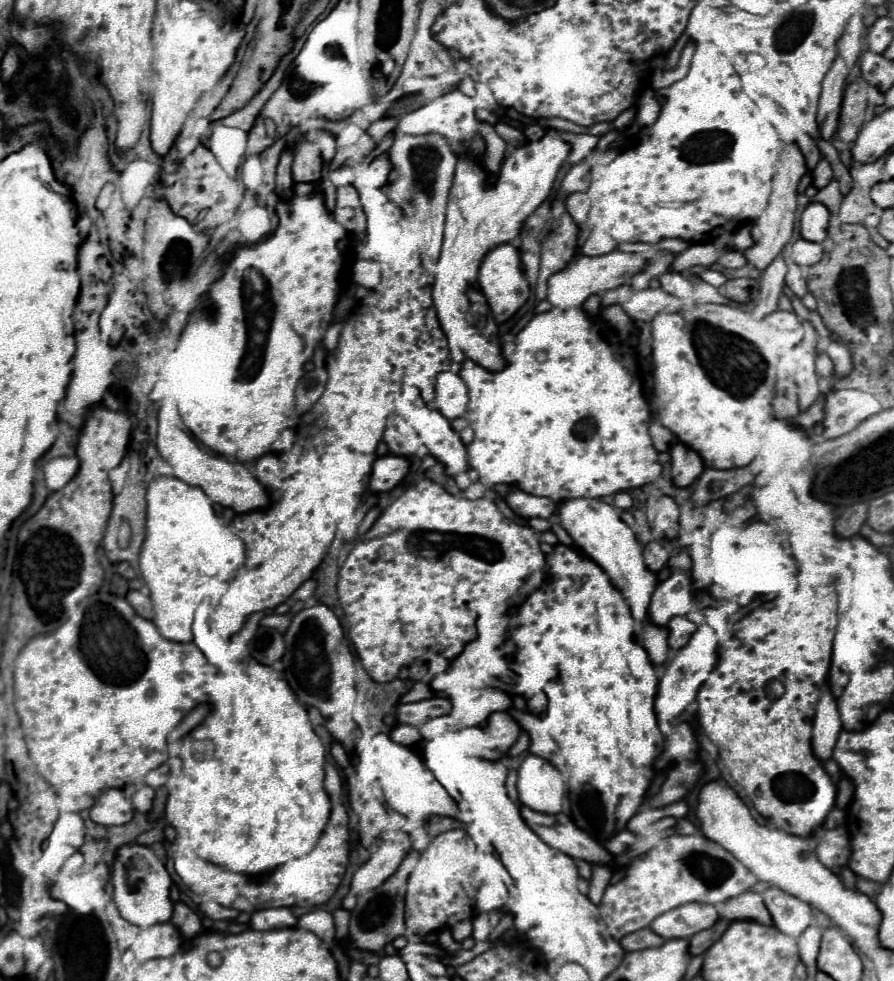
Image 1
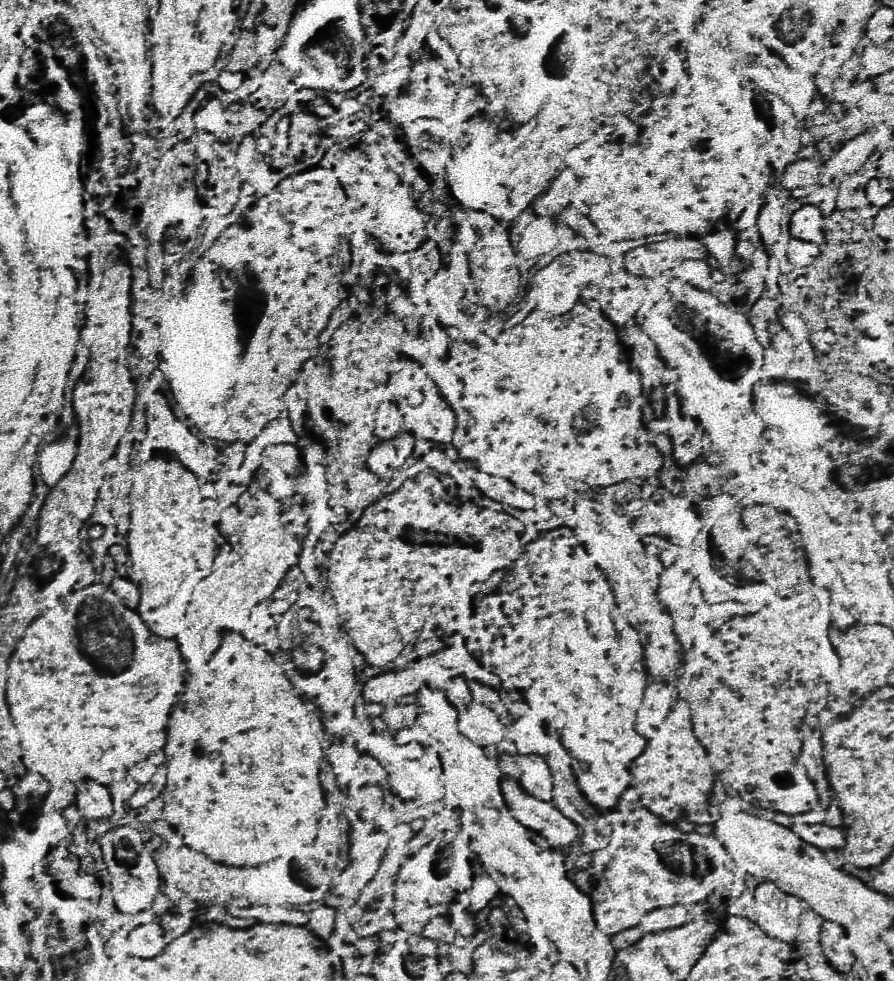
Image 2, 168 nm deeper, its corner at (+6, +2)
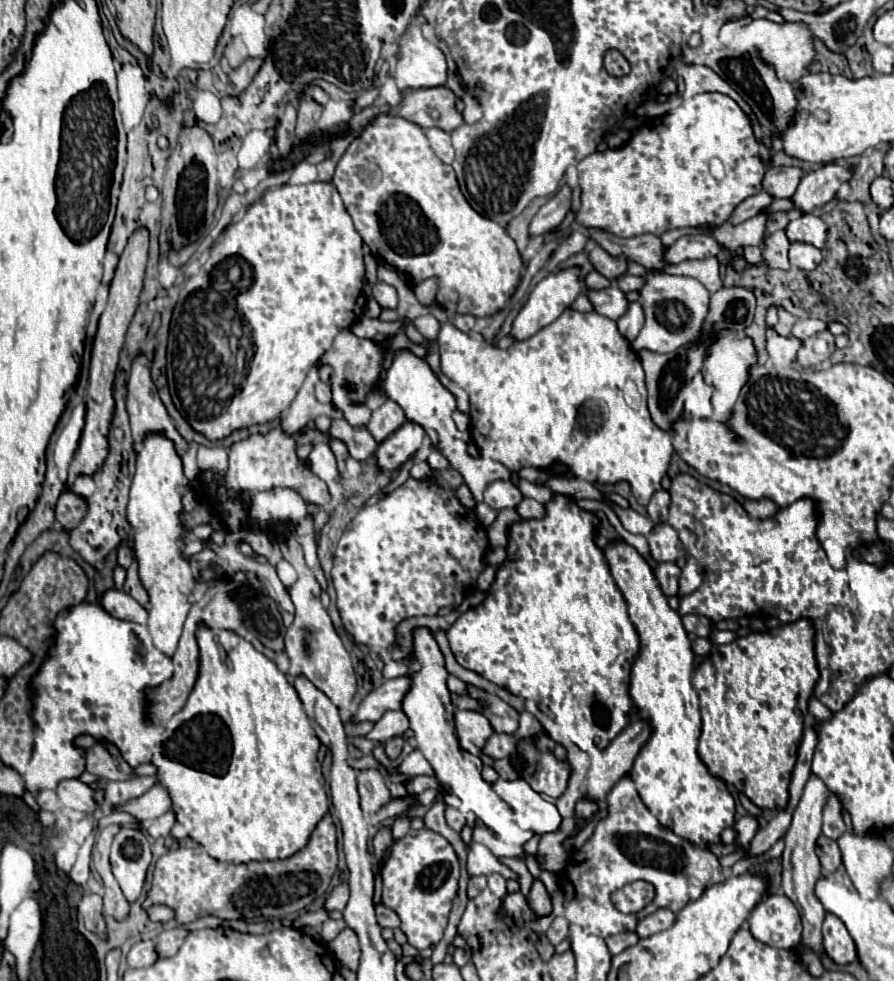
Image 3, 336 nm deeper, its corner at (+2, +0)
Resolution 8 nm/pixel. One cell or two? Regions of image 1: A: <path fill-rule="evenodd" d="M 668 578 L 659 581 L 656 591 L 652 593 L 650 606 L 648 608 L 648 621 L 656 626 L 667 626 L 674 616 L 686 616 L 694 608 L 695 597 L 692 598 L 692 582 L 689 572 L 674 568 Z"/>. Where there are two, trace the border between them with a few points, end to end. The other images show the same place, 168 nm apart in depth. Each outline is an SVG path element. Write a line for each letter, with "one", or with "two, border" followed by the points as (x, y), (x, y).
A: one

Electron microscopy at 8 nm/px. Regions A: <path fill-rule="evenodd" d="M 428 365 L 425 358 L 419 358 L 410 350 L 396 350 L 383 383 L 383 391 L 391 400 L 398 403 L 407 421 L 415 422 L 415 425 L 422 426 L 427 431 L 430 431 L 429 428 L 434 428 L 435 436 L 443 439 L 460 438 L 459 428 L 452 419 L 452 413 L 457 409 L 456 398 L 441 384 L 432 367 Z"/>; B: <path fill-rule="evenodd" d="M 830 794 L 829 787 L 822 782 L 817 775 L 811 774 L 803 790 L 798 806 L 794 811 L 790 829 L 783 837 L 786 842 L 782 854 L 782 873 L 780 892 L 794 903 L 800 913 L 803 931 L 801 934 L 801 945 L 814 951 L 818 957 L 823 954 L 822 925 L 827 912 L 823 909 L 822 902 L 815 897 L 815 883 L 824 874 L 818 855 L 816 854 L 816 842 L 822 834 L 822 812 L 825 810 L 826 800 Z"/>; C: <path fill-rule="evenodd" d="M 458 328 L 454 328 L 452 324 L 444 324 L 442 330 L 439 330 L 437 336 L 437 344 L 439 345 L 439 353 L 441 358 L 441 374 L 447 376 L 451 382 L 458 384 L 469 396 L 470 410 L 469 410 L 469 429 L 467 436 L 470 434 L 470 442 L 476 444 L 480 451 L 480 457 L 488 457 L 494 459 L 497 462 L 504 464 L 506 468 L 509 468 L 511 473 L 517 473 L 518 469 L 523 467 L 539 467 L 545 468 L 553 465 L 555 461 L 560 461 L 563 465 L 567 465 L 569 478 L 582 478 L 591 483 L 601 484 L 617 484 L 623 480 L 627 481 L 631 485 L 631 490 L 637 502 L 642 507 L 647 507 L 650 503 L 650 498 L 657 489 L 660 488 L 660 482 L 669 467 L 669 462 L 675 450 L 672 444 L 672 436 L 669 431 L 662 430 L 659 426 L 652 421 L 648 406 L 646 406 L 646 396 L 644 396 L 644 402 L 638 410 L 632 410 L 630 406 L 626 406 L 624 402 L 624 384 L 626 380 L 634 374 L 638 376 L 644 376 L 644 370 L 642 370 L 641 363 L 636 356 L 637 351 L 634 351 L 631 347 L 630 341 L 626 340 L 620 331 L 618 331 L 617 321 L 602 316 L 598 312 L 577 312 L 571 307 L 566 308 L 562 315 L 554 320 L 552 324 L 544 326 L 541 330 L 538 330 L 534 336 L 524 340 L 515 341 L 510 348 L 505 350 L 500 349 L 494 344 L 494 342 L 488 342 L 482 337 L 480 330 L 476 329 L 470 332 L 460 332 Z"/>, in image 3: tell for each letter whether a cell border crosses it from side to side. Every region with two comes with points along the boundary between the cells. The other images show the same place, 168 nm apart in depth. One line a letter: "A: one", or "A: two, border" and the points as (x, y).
A: one
B: one
C: one

